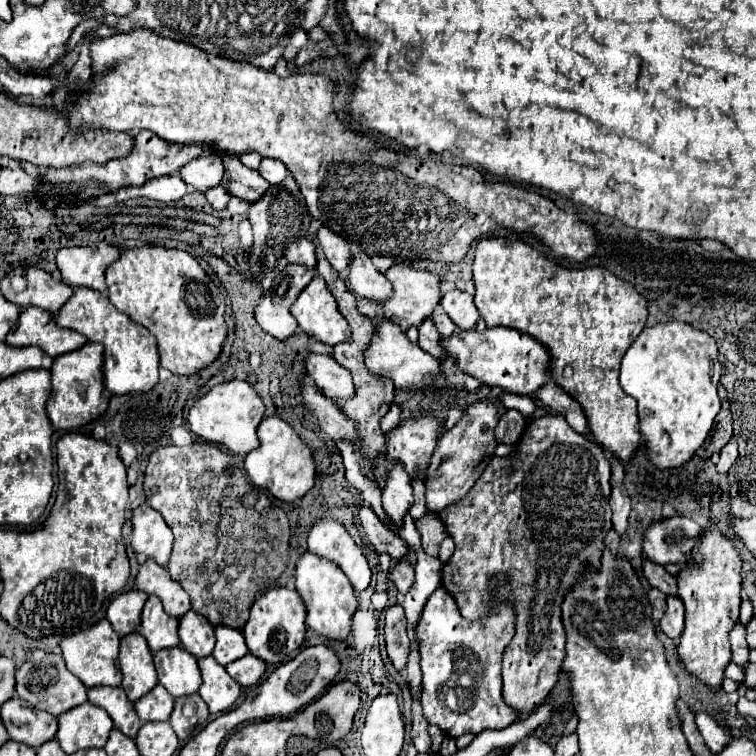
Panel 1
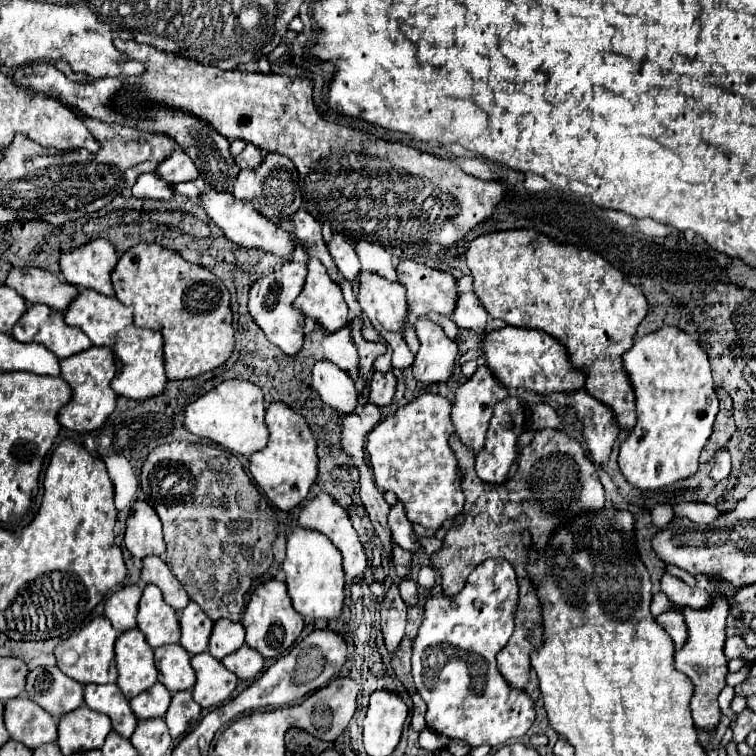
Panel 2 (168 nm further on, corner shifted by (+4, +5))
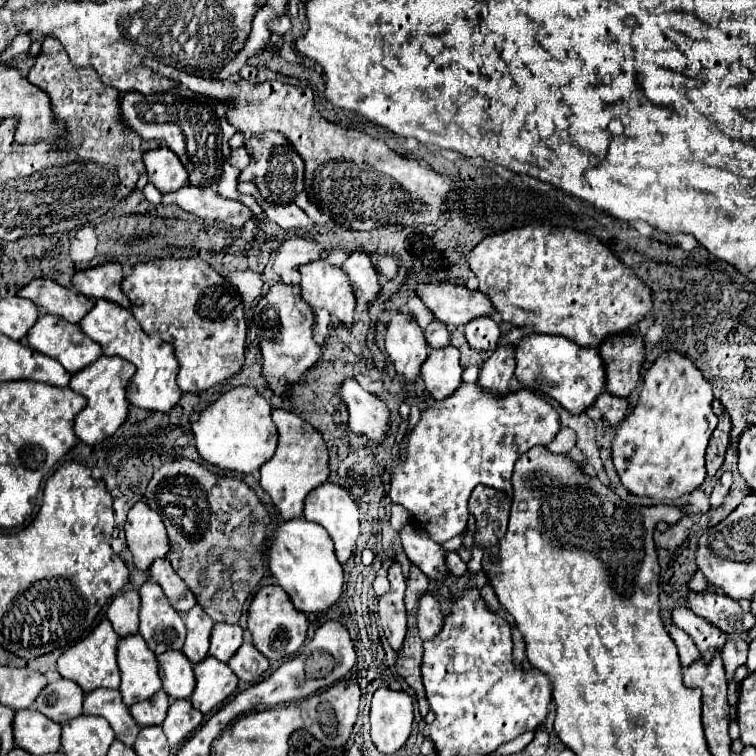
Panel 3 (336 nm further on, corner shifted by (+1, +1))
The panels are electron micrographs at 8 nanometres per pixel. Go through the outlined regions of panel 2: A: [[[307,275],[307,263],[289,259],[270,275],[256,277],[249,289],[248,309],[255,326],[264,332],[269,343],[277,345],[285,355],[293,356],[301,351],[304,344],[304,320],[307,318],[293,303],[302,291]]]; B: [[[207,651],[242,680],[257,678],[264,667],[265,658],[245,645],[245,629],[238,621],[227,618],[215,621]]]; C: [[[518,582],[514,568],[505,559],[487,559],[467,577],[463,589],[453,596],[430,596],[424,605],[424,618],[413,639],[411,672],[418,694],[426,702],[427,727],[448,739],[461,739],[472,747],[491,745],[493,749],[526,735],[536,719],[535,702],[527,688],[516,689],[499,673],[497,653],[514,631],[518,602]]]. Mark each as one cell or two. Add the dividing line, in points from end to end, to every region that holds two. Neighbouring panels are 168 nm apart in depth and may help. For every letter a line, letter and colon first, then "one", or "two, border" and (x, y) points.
A: one
B: two, border (244, 643), (240, 648), (220, 659)
C: one

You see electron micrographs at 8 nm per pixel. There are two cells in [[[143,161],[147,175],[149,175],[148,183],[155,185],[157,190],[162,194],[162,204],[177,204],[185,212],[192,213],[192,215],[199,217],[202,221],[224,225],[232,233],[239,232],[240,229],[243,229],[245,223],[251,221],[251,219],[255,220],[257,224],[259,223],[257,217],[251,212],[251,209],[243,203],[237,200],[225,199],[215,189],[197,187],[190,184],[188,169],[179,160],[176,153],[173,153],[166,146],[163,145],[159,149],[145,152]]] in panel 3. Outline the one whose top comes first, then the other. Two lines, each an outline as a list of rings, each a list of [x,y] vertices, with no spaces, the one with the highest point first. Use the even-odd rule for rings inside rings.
[[[166,146],[144,153],[144,165],[149,179],[161,194],[178,191],[189,183],[189,173],[176,153]]]
[[[190,183],[178,191],[162,194],[162,204],[177,204],[202,221],[224,225],[232,233],[239,232],[251,219],[259,223],[251,209],[243,203],[225,199],[215,189],[197,187]]]

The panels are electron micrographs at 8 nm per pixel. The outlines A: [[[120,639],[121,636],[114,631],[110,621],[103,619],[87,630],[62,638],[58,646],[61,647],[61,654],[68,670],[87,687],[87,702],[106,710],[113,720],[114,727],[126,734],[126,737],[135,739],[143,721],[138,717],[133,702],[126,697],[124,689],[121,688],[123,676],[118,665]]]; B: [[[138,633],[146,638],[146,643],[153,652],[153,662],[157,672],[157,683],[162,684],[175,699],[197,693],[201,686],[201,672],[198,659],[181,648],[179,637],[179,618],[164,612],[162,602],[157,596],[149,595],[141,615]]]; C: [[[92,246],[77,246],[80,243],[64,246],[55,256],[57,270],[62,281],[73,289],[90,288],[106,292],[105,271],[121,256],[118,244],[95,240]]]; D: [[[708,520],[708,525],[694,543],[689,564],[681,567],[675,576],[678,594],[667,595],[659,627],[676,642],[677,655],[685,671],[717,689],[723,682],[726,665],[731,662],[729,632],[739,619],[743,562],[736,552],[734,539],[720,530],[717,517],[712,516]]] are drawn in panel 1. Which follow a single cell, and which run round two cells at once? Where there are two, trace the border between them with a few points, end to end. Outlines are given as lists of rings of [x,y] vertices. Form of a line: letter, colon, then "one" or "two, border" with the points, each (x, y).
A: two, border (120, 686), (100, 684), (87, 689)
B: two, border (180, 645), (158, 649), (153, 653)
C: one
D: two, border (676, 595), (680, 598), (684, 607), (684, 626), (676, 641)

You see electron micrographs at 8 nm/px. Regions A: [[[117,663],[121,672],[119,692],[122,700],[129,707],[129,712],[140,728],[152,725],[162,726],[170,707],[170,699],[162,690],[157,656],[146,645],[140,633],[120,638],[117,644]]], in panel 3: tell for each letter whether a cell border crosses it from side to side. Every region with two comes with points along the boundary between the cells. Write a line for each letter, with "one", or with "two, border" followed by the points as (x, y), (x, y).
A: two, border (161, 690), (157, 690), (148, 698), (137, 701), (129, 707)

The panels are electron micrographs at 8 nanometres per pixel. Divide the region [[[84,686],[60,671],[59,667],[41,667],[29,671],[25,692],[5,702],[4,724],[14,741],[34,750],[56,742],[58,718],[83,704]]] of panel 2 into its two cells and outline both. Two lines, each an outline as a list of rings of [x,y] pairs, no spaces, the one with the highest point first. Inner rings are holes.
[[[57,665],[38,666],[29,671],[24,694],[58,719],[83,704],[84,686],[62,673]]]
[[[24,693],[5,702],[4,724],[8,734],[30,750],[56,742],[57,722],[57,718],[30,701]]]

